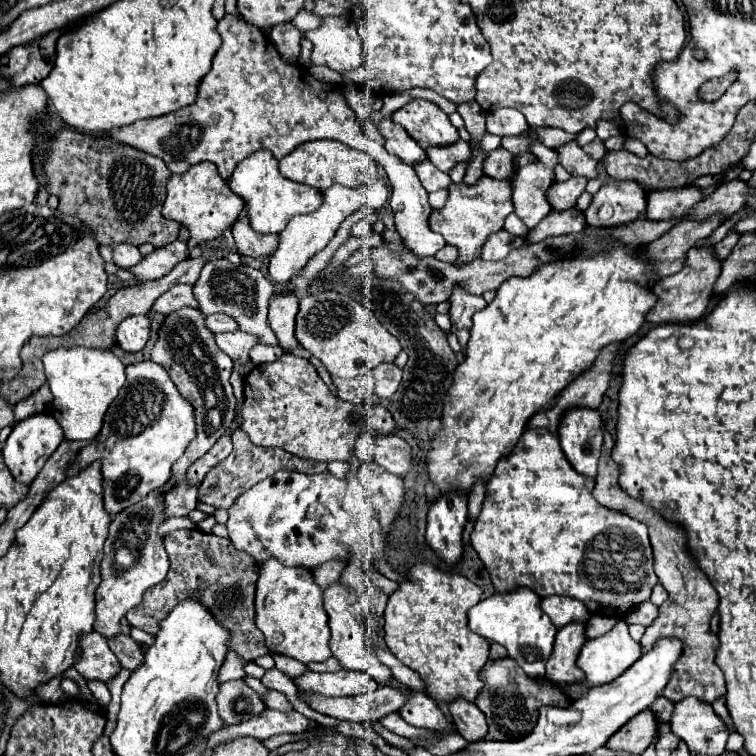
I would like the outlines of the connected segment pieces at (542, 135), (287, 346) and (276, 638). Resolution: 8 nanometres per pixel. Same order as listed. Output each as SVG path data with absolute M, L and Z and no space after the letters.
M530 128L530 130L532 130L532 132L538 136L538 140L540 140L544 146L548 146L548 148L558 148L558 146L574 140L572 134L568 134L568 132L560 130L560 128Z
M276 296L270 300L268 324L274 330L280 348L290 354L294 348L300 348L296 340L296 312L298 312L298 296Z
M278 560L260 564L260 578L256 588L256 626L264 632L270 652L292 656L304 664L324 662L332 656L328 640L328 616L324 610L324 590L316 584L312 568L288 568Z

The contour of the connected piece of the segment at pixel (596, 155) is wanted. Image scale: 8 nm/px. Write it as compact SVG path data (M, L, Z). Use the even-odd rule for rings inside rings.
M592 140L590 144L586 144L584 148L582 148L588 156L592 156L594 160L600 160L602 156L604 156L604 152L606 152L606 148L604 148L604 144L602 144L602 140Z

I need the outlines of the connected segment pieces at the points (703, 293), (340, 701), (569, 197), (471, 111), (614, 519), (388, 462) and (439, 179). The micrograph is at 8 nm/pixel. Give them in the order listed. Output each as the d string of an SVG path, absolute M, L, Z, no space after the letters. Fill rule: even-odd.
M714 244L692 248L692 252L688 252L688 264L684 264L684 268L680 272L666 276L664 280L660 280L660 284L656 284L656 294L660 296L660 304L656 304L656 308L652 308L652 312L648 314L648 322L686 324L686 322L700 320L712 300L712 286L716 284L720 272L722 272L722 262L716 256Z
M392 686L376 688L372 694L352 696L352 698L324 698L312 700L312 710L334 716L338 720L350 722L366 722L366 720L380 720L386 714L400 712L400 708L410 698L410 690L400 690Z
M566 180L566 182L554 182L546 190L546 200L552 208L570 208L576 204L576 198L586 190L588 180Z
M468 102L458 106L458 114L462 116L466 130L470 132L472 142L478 142L478 138L482 138L486 130L486 112L482 110L482 106L478 102Z
M528 428L518 444L516 444L516 450L510 452L508 456L500 458L500 462L496 464L490 480L488 480L488 486L486 486L486 498L484 498L484 504L482 504L482 512L476 520L476 526L470 534L470 542L472 542L472 548L478 552L480 560L484 562L484 566L488 568L490 572L490 578L494 582L494 588L496 592L508 592L508 590L516 590L520 586L526 586L526 588L532 588L536 594L540 596L548 596L548 594L558 594L558 596L572 596L576 600L582 600L588 608L590 614L604 614L604 616L614 616L614 618L620 618L624 616L626 610L630 610L632 606L636 604L642 604L646 600L650 600L650 594L652 594L652 588L658 584L658 578L654 574L654 558L652 558L652 546L650 546L650 538L648 538L648 528L644 522L638 522L634 518L630 518L628 514L624 512L618 512L618 510L610 510L610 508L604 508L602 504L596 502L596 498L592 496L592 490L594 490L594 480L592 478L586 478L586 476L580 476L566 460L562 448L560 448L560 442L558 442L558 436L548 432L546 428Z
M378 436L374 438L376 444L376 464L380 464L384 470L406 478L406 474L414 466L412 448L410 444L400 436Z
M422 160L422 162L416 162L414 164L414 170L422 182L422 186L428 190L428 192L436 192L436 190L444 190L450 186L450 174L448 172L442 172L438 170L430 160Z

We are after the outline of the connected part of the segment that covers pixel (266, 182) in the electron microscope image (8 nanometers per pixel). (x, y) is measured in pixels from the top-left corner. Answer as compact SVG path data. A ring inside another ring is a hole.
M264 148L252 152L236 166L234 174L230 176L230 188L246 200L250 224L262 234L280 234L292 216L310 214L322 204L322 194L316 188L284 178L278 170L278 160L270 150Z

